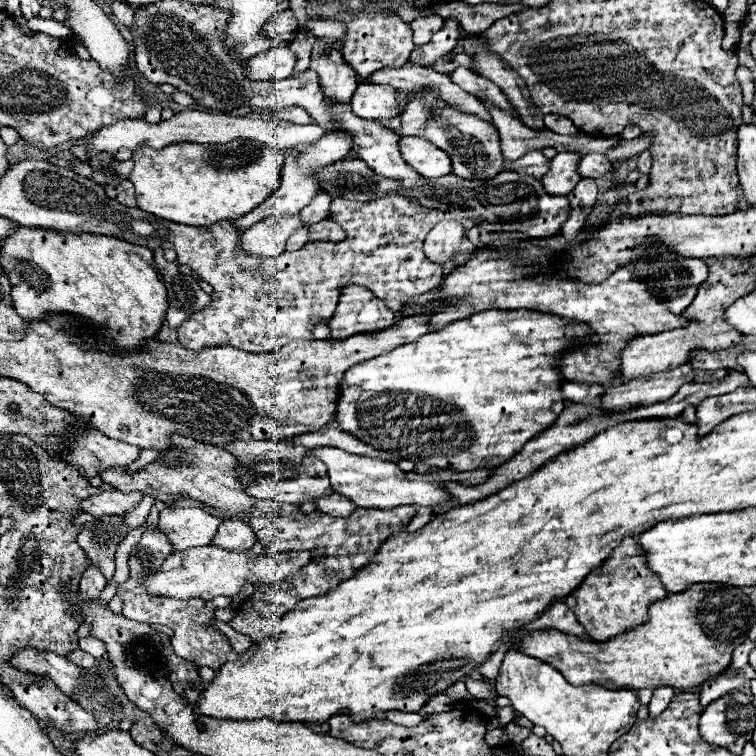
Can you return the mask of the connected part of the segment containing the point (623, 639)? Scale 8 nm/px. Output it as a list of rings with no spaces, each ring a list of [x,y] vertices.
[[[693,584],[687,592],[679,592],[679,596],[669,594],[665,600],[657,600],[649,608],[651,620],[627,632],[627,636],[617,636],[609,642],[583,642],[577,636],[563,634],[559,630],[545,630],[519,636],[521,650],[527,656],[539,658],[559,670],[573,686],[583,684],[599,684],[609,690],[639,690],[639,688],[661,688],[671,686],[677,692],[687,692],[703,682],[719,676],[731,664],[733,650],[747,640],[751,626],[755,624],[753,606],[749,600],[749,592],[745,588],[727,588],[725,584]]]

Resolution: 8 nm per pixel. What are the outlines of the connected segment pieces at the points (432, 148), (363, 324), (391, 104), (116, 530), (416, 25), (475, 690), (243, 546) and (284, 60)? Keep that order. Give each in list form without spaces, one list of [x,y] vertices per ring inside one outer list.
[[[401,136],[399,152],[403,160],[425,178],[439,178],[451,172],[449,156],[441,148],[419,136]]]
[[[347,284],[341,290],[335,316],[329,320],[331,338],[335,340],[345,340],[359,332],[375,332],[391,324],[395,324],[393,310],[371,290],[357,284]]]
[[[361,82],[351,98],[351,106],[357,116],[367,120],[397,118],[401,114],[397,102],[397,90],[381,84]]]
[[[103,516],[87,522],[79,534],[79,544],[87,552],[89,560],[99,566],[109,582],[115,574],[115,550],[123,538],[123,518]]]
[[[437,14],[413,20],[409,26],[413,30],[413,42],[415,42],[415,46],[427,44],[431,40],[431,36],[441,28],[441,24],[443,24],[443,18],[439,18]]]
[[[467,680],[467,690],[477,698],[477,700],[491,700],[489,704],[497,706],[495,704],[495,698],[497,698],[497,690],[493,684],[487,684],[487,682],[479,682],[479,680]]]
[[[223,520],[211,544],[231,552],[247,552],[255,544],[255,534],[243,520]]]
[[[271,48],[247,62],[249,80],[283,80],[293,74],[297,56],[289,48]]]

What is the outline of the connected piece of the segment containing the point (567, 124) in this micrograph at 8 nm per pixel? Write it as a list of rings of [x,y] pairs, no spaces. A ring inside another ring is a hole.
[[[555,114],[545,116],[545,126],[557,134],[567,134],[567,136],[579,134],[579,128],[575,128],[575,124],[565,116],[555,116]]]

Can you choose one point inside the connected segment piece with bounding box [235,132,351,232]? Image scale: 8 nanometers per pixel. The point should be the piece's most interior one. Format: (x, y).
(298, 187)

